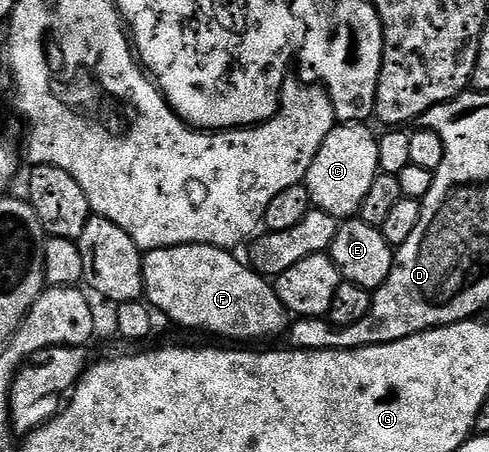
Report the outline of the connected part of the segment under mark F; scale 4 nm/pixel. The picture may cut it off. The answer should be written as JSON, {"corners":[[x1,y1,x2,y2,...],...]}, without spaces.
{"corners":[[174,244,167,248,156,248,144,253,141,265,143,266,143,282,145,283,144,299,158,313,161,312,169,320,174,320,181,328,194,328,197,332,210,332,213,336,222,336,222,341,237,342,233,340,273,340,276,336,284,337,291,324,290,313,286,312,283,302,279,298,276,287,259,272,254,272,252,267,244,259,236,260,232,251,224,248,216,248,210,244]]}

